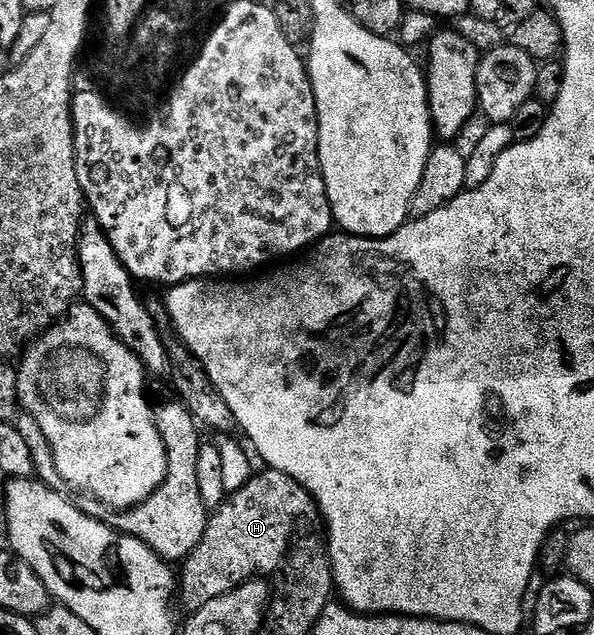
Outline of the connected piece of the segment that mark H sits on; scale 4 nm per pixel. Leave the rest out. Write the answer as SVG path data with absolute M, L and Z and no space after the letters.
M280 470L261 471L253 473L248 483L229 493L224 503L209 513L202 541L179 567L178 598L184 601L185 611L202 608L244 582L275 574L294 541L296 522L317 517L316 502L298 480Z

